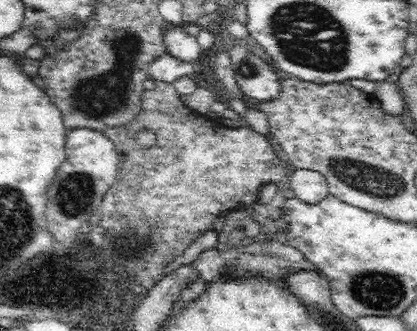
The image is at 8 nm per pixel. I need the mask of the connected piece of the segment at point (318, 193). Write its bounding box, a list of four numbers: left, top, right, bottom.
[289,169,328,203]

